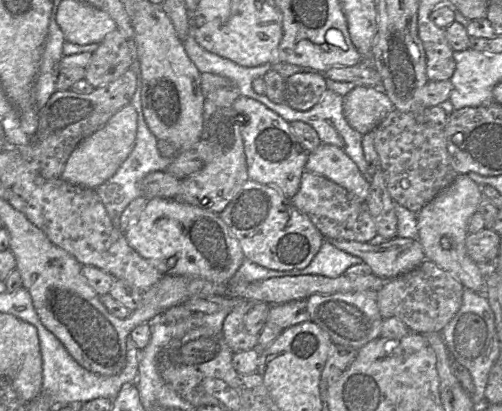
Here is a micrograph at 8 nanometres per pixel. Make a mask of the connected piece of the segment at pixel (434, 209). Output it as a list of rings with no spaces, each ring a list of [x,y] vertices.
[[[458,175],[453,183],[417,213],[417,227],[418,241],[423,247],[425,259],[451,273],[465,288],[486,297],[483,270],[468,255],[465,243],[470,218],[477,212],[483,198],[481,187],[478,184],[468,175]]]

